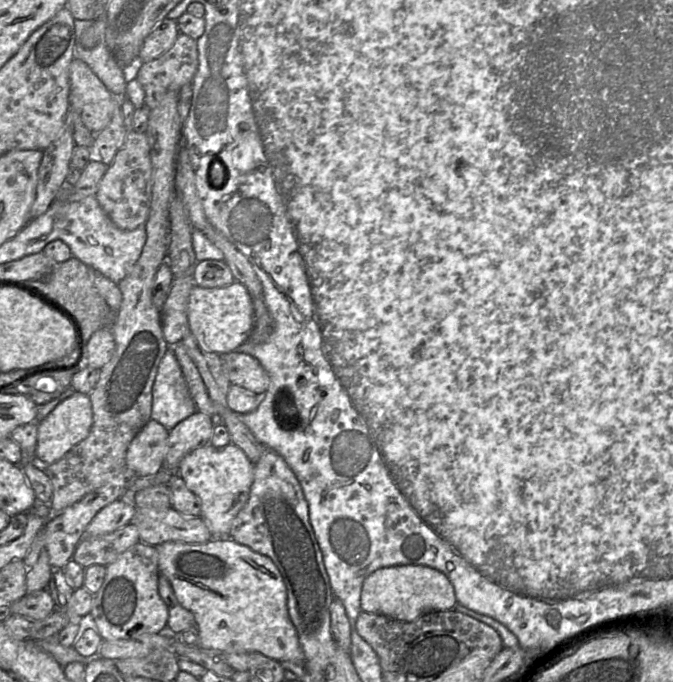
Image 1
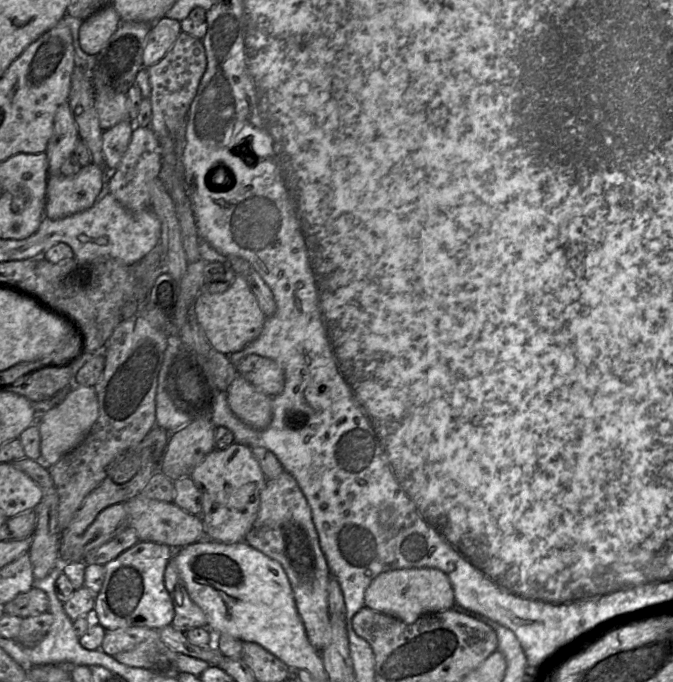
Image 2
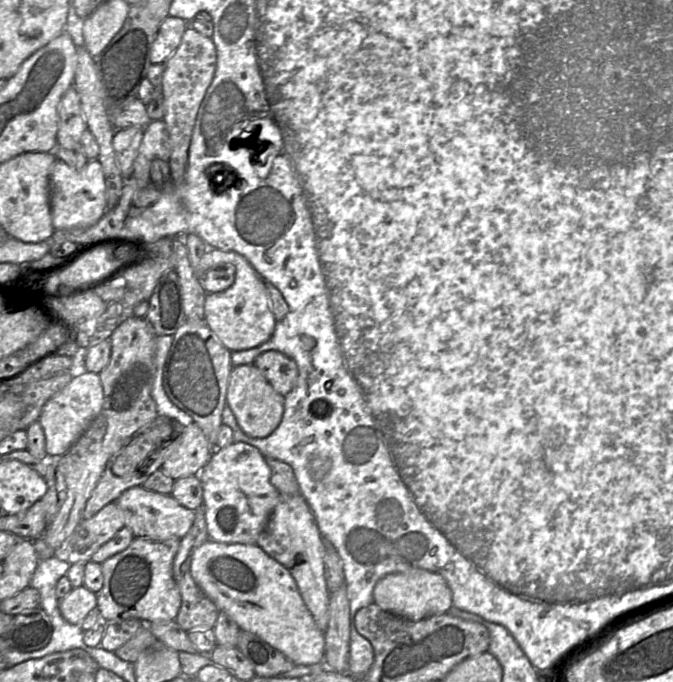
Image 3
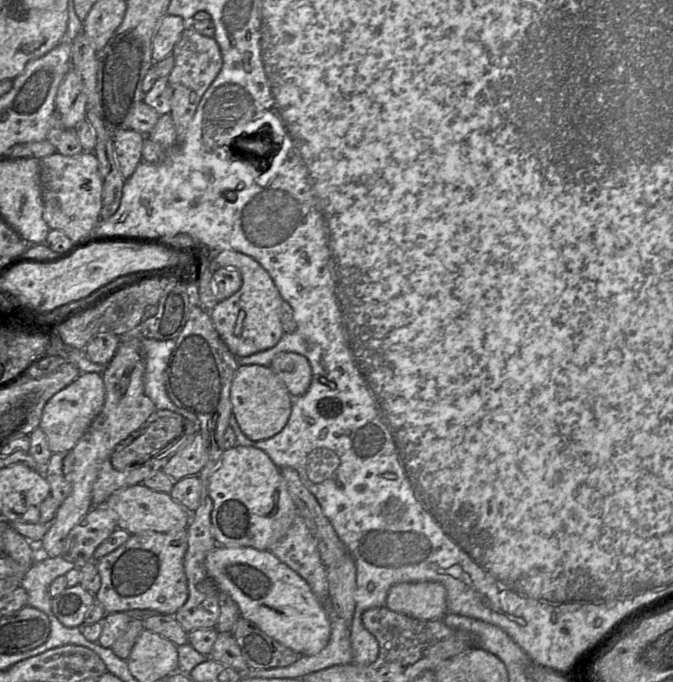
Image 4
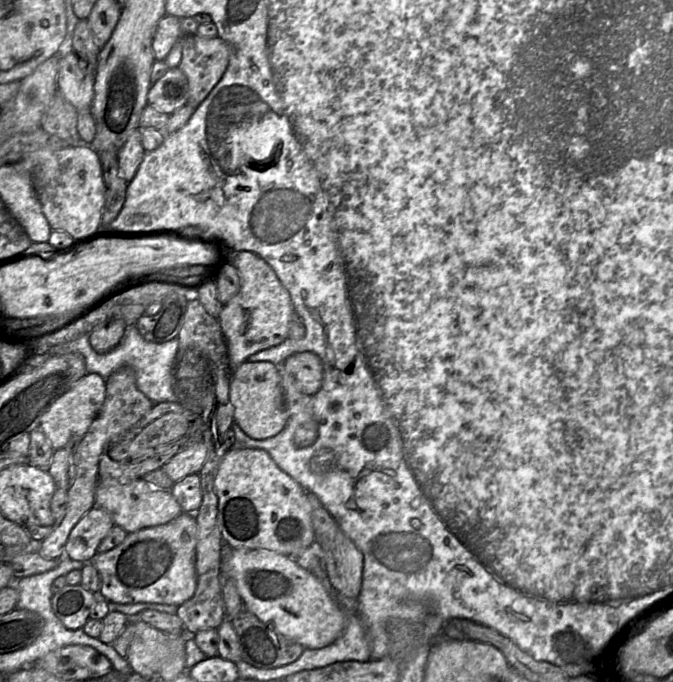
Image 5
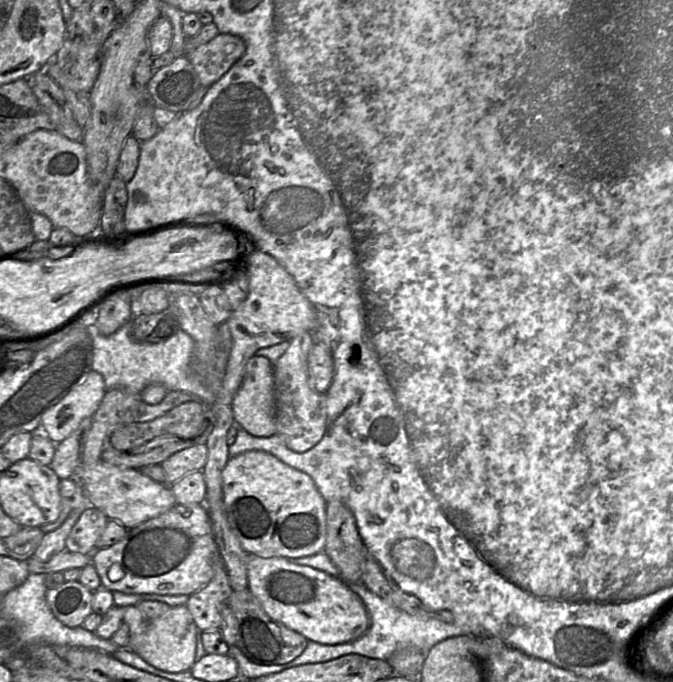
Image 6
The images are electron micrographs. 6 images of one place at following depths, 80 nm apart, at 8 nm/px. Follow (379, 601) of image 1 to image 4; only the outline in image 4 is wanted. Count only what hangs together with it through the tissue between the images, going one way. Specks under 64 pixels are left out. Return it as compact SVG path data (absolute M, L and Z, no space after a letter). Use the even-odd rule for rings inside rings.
M439 582L399 583L390 588L385 607L415 619L442 619L447 614L446 589Z

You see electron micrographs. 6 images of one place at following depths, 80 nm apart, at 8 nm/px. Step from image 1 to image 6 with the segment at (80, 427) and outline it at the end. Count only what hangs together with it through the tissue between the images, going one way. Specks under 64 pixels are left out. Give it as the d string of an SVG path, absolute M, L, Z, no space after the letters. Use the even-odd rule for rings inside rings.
M90 371L78 387L43 414L41 431L53 443L60 443L74 432L84 419L94 416L105 393L103 376L96 371Z

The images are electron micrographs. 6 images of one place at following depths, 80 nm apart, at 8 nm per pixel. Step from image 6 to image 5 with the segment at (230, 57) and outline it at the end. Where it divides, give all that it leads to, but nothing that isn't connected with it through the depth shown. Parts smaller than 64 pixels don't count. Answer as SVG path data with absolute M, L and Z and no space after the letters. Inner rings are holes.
M197 34L183 35L180 43L182 56L178 68L188 80L187 104L198 107L225 73L231 48L218 36L203 38Z

